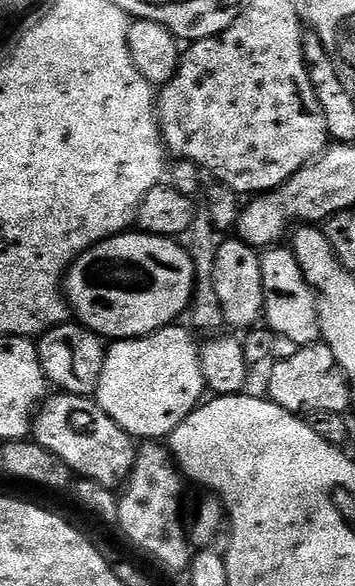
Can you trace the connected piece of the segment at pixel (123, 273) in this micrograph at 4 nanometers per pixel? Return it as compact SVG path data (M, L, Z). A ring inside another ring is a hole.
M127 230L121 236L113 236L111 240L100 242L95 248L89 248L84 254L77 256L69 268L66 270L64 277L64 295L71 313L76 315L77 323L83 324L85 328L93 330L97 336L105 338L107 341L115 340L135 340L141 336L152 334L157 328L168 328L175 323L174 320L178 315L185 313L190 307L190 300L194 292L194 268L192 258L178 244L177 239L168 236L151 236L149 232L141 230Z

